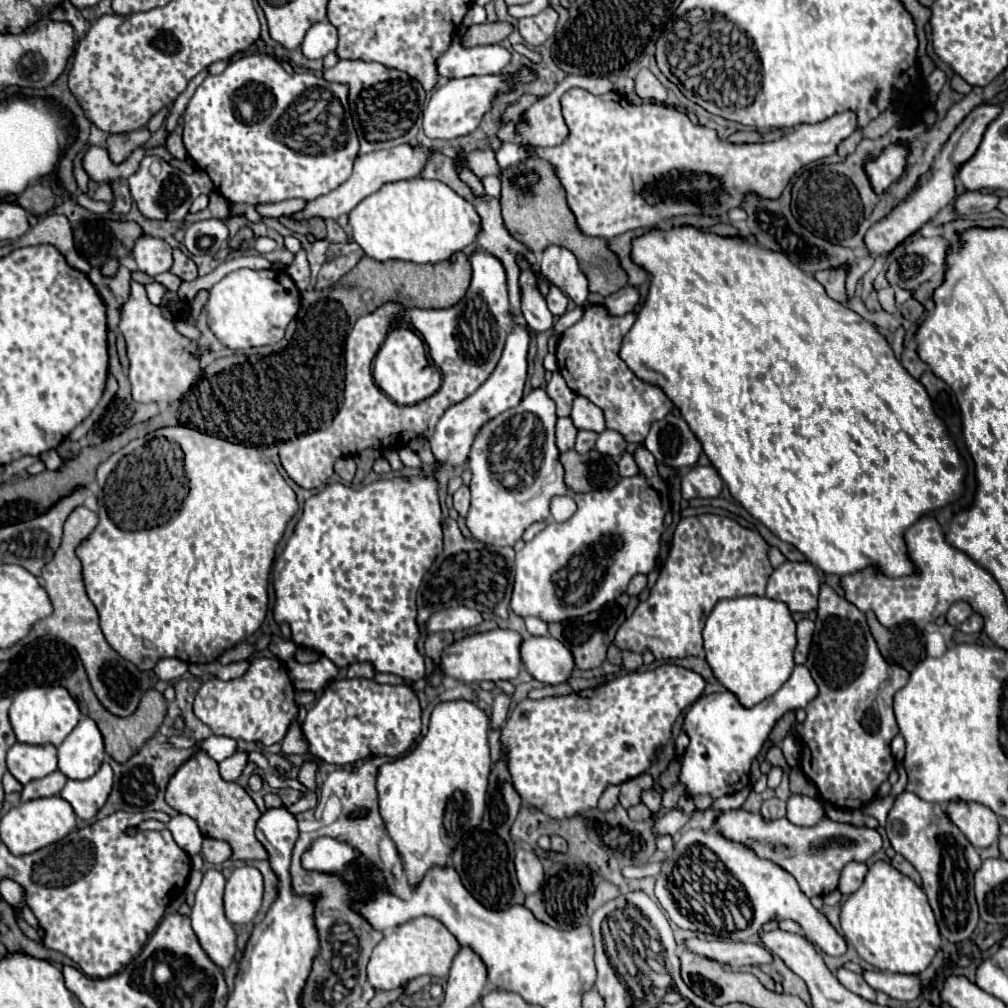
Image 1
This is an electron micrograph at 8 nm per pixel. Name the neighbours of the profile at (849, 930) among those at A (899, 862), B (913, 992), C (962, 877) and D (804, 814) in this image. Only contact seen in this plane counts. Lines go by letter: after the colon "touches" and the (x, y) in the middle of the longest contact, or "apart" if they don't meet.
A: touches (904, 875)
B: touches (895, 973)
C: touches (933, 913)
D: apart

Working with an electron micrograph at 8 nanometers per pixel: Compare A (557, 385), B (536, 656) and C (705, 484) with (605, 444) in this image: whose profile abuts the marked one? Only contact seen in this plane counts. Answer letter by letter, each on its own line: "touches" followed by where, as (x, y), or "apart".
A: apart
B: apart
C: apart

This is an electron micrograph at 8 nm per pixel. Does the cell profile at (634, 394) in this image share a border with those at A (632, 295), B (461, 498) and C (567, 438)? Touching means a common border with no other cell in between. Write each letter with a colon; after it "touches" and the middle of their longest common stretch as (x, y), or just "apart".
A: touches (613, 313)
B: apart
C: apart

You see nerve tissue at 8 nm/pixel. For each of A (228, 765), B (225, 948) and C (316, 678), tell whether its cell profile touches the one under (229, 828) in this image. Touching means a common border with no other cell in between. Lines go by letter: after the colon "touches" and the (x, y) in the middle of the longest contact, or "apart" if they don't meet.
A: touches (222, 776)
B: apart
C: apart

